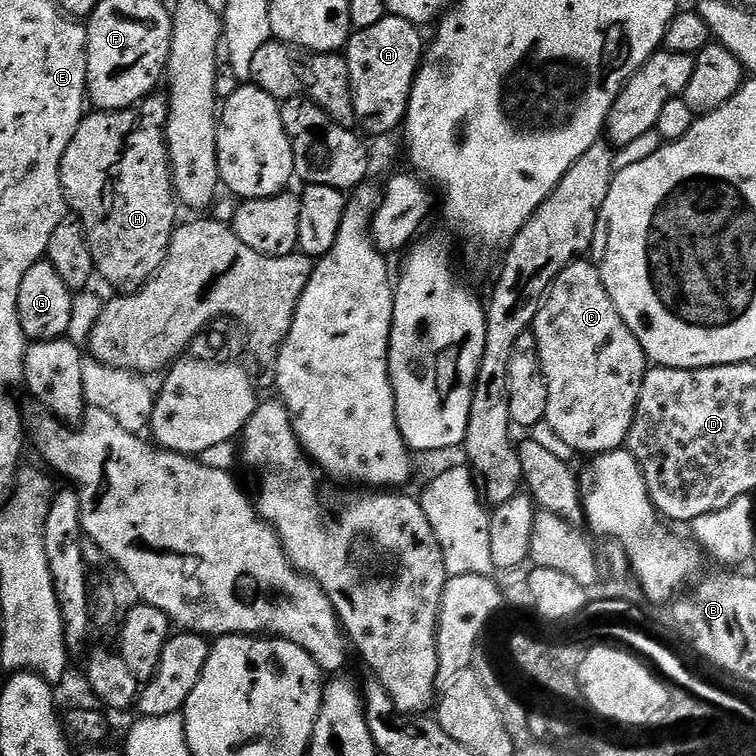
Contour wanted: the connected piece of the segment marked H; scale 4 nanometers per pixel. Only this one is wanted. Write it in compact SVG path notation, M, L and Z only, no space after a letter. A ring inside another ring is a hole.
M153 94L147 100L140 101L133 108L125 108L122 112L92 110L85 115L84 120L78 126L78 130L74 134L70 146L66 146L66 154L62 158L60 177L62 178L62 186L64 187L64 197L68 199L69 209L74 213L75 219L79 220L80 225L84 227L84 233L90 246L90 254L94 258L94 266L96 267L99 279L104 279L110 287L116 288L112 290L120 294L137 292L142 285L155 276L168 253L168 247L172 241L172 233L178 227L178 219L176 220L178 201L176 199L176 190L172 186L172 163L168 160L167 126L168 97L164 94Z

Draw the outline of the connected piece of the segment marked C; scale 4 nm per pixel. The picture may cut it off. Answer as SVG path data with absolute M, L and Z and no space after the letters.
M591 259L573 260L562 269L558 278L554 278L540 303L534 331L540 365L548 383L548 401L544 415L546 428L566 447L573 448L576 452L585 452L585 457L588 458L625 447L638 406L638 394L642 390L650 361L638 338L634 338L630 326L626 326L622 314L618 314L610 294L606 294L606 286Z

